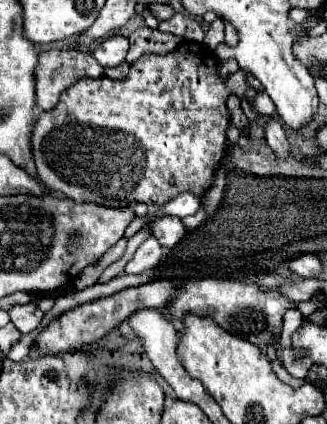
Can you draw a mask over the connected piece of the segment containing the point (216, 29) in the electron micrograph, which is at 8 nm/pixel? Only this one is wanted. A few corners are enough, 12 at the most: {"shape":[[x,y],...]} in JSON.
{"shape":[[222,19],[210,23],[204,43],[216,49],[224,41],[224,23]]}

